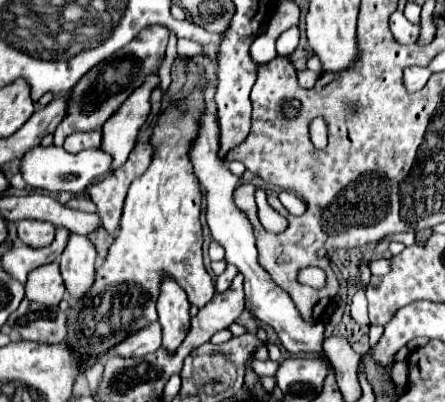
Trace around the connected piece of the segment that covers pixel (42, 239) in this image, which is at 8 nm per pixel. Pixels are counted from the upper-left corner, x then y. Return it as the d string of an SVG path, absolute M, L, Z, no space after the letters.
M20 220L18 238L30 248L42 248L54 240L54 226L40 220Z

